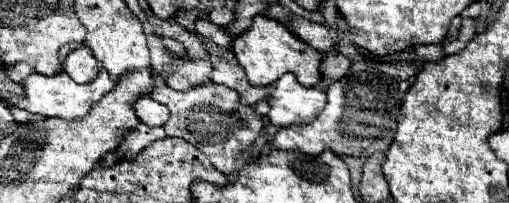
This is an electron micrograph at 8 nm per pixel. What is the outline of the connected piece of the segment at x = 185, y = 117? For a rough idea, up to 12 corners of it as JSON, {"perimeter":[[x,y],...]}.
{"perimeter":[[152,84],[166,136],[230,176],[262,116],[224,84]]}

